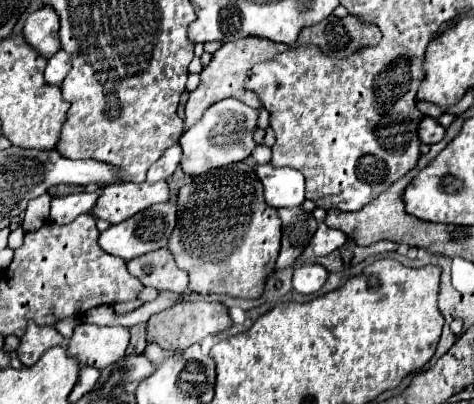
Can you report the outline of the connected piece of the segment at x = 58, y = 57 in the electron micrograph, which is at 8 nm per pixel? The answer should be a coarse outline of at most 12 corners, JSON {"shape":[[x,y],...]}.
{"shape":[[65,50],[49,58],[47,84],[61,86],[71,70],[71,54]]}

